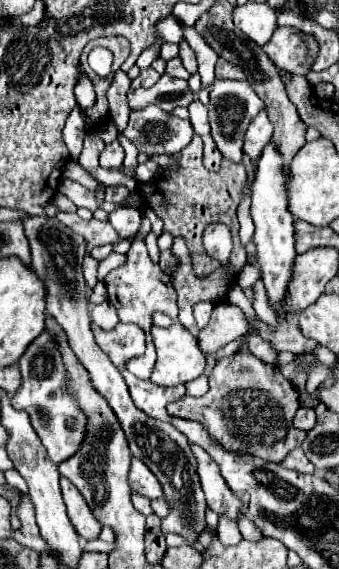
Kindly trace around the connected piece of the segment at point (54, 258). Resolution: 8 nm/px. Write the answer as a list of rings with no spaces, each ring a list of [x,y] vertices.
[[[31,216],[23,220],[25,236],[31,244],[33,254],[33,270],[37,276],[45,282],[45,304],[47,314],[51,314],[57,324],[65,330],[67,342],[71,350],[75,352],[77,360],[85,366],[89,372],[91,384],[105,400],[109,402],[111,410],[115,412],[117,420],[121,422],[121,428],[127,436],[131,454],[137,456],[147,464],[147,468],[157,476],[163,488],[165,500],[169,500],[169,516],[161,520],[163,532],[173,532],[183,536],[191,546],[195,546],[199,534],[207,528],[205,522],[205,494],[201,490],[199,478],[197,478],[197,460],[191,452],[189,440],[185,434],[177,432],[177,428],[171,422],[161,422],[155,418],[149,418],[147,414],[141,414],[137,406],[133,406],[133,400],[129,396],[129,388],[121,376],[121,372],[109,362],[109,356],[99,350],[93,332],[91,332],[91,318],[89,318],[89,286],[85,284],[81,262],[87,250],[87,242],[83,236],[71,232],[67,226],[63,226],[59,220],[49,216]]]

